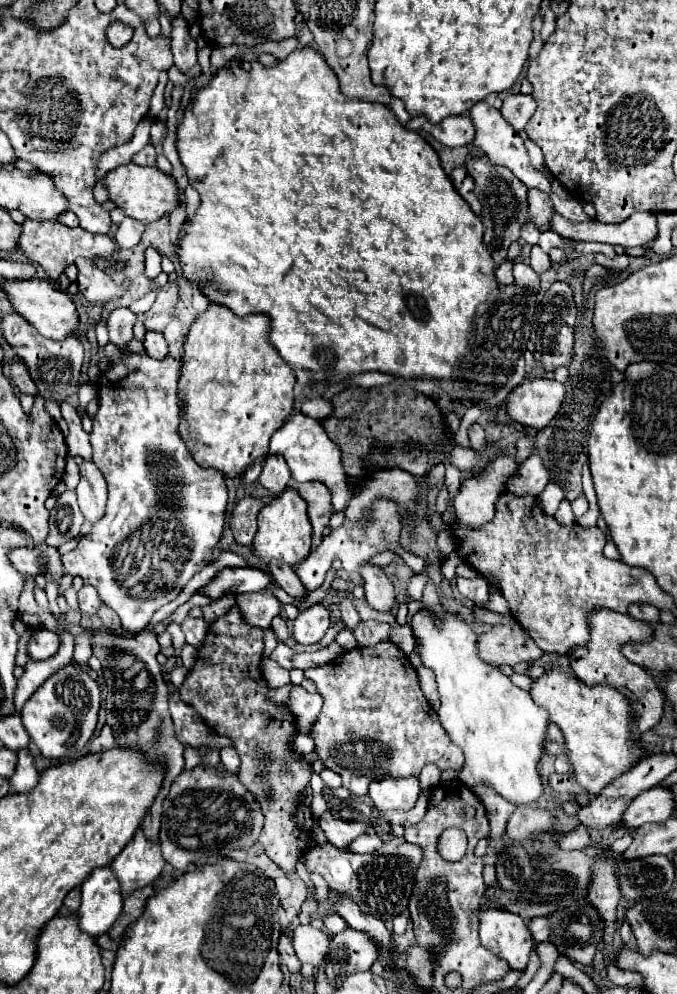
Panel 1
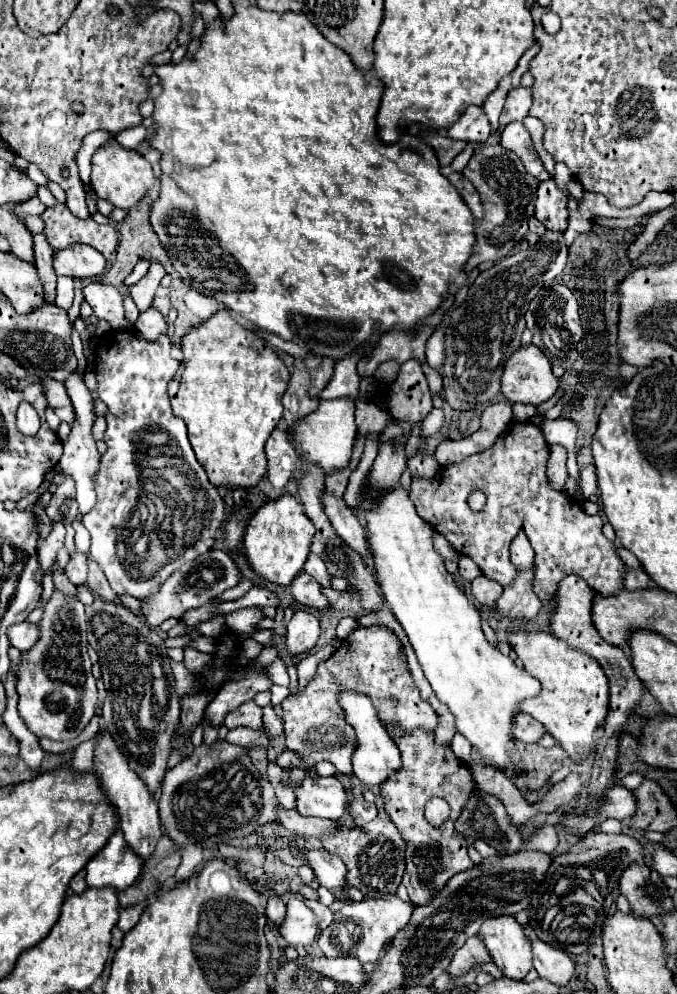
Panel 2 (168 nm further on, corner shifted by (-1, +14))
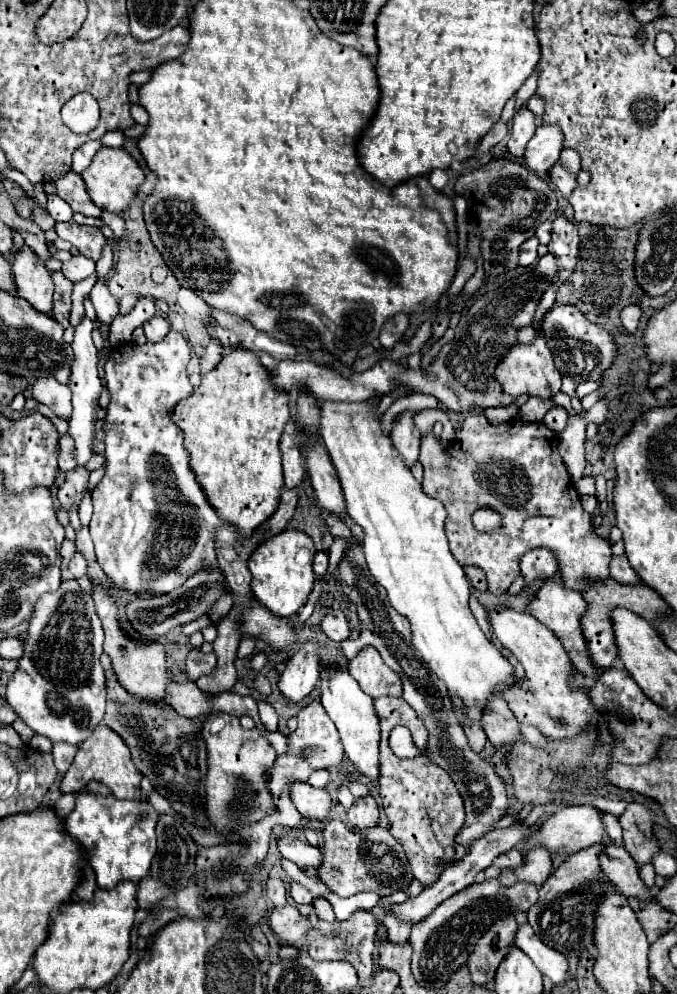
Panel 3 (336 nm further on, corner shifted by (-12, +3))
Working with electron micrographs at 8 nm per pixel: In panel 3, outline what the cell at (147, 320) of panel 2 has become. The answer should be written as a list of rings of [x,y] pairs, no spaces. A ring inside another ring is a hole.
[[[152,317],[150,321],[142,323],[142,329],[144,329],[144,335],[150,339],[150,341],[160,341],[164,339],[164,335],[168,333],[168,323],[164,317]]]

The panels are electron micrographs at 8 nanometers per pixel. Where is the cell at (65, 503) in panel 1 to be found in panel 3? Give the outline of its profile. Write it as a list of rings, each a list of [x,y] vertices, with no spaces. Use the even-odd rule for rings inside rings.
[[[74,467],[72,471],[66,473],[66,481],[58,487],[56,495],[62,507],[68,511],[72,505],[78,505],[82,495],[86,493],[88,487],[88,471],[84,467]]]

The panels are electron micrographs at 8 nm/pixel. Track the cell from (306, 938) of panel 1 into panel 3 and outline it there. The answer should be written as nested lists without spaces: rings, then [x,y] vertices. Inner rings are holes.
[[[292,905],[274,907],[272,913],[266,917],[266,923],[272,927],[272,931],[278,935],[278,939],[288,941],[288,943],[302,939],[310,929],[308,917],[302,917],[298,913],[298,909]]]

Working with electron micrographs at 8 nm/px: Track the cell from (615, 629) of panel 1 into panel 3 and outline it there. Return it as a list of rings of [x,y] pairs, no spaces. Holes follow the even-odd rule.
[[[544,581],[542,587],[536,591],[536,595],[532,597],[532,601],[526,605],[526,611],[536,617],[540,623],[544,623],[552,633],[556,633],[556,637],[560,639],[560,643],[564,645],[564,649],[568,651],[568,657],[572,659],[572,665],[582,671],[584,675],[596,679],[598,671],[592,667],[590,659],[588,659],[588,651],[586,651],[586,641],[582,635],[582,627],[580,627],[580,617],[586,611],[586,601],[582,599],[582,595],[578,591],[566,589],[564,585],[556,583],[556,581]]]

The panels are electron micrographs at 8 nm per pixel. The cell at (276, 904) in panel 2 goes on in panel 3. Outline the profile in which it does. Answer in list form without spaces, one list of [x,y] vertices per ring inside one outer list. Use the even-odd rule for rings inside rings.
[[[268,877],[266,881],[266,895],[268,899],[276,905],[276,907],[284,907],[288,901],[286,901],[286,887],[284,887],[284,881],[278,879],[278,877]]]

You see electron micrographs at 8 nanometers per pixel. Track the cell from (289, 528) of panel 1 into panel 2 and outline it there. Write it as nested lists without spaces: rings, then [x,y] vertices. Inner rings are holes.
[[[283,494],[277,500],[269,500],[255,510],[243,536],[243,550],[257,574],[275,584],[289,586],[291,580],[303,570],[313,534],[313,522],[305,516],[299,500],[291,494]]]

